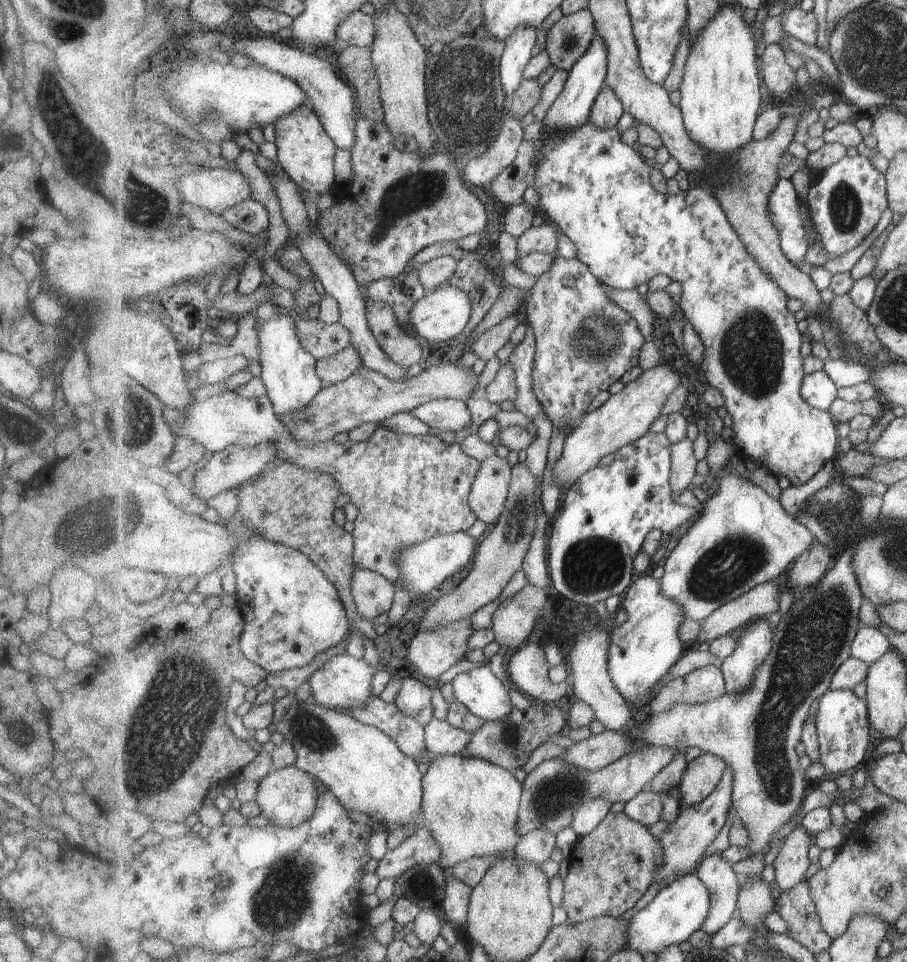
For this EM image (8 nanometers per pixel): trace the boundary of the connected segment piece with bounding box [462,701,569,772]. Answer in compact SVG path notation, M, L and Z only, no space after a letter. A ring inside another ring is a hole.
M536 701L526 710L518 710L515 707L515 710L509 714L509 720L485 721L483 728L480 728L479 732L475 732L473 740L462 755L487 760L501 765L511 772L522 769L529 762L533 752L549 742L551 736L557 736L569 729L568 713L563 712L556 705Z

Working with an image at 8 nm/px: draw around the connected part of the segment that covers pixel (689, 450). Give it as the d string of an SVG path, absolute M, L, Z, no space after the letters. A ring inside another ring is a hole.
M685 439L673 443L672 448L672 487L673 498L687 490L697 474L697 461L693 440Z

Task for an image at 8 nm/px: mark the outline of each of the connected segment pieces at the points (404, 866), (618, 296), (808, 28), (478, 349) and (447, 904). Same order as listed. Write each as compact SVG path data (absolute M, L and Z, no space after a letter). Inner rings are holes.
M426 826L416 829L415 833L405 839L398 847L385 854L375 872L382 879L398 880L407 870L419 864L435 864L440 862L444 853L433 832Z
M608 288L607 294L615 304L619 304L623 310L629 312L637 320L647 342L655 340L656 334L653 327L655 324L653 322L655 322L656 313L637 289L617 290Z
M797 5L784 10L781 27L784 35L794 36L803 40L805 44L817 44L817 34L819 34L819 22L813 12L805 12Z
M516 315L510 316L508 319L503 320L495 328L491 328L489 332L485 332L476 343L471 346L471 351L485 361L491 360L497 356L497 352L510 342L513 331L519 326L519 318Z
M457 877L446 878L444 898L439 903L440 912L458 928L468 920L469 903L474 887Z

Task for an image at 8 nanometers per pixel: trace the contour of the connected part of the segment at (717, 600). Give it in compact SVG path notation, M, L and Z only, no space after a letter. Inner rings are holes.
M725 463L716 478L716 492L704 502L702 511L670 552L663 566L661 590L667 598L683 606L687 619L704 621L724 604L747 594L757 586L767 581L782 580L797 558L816 543L815 534L803 526L795 515L788 513L779 499L769 496L754 482L733 474L733 469L730 472L726 465Z

